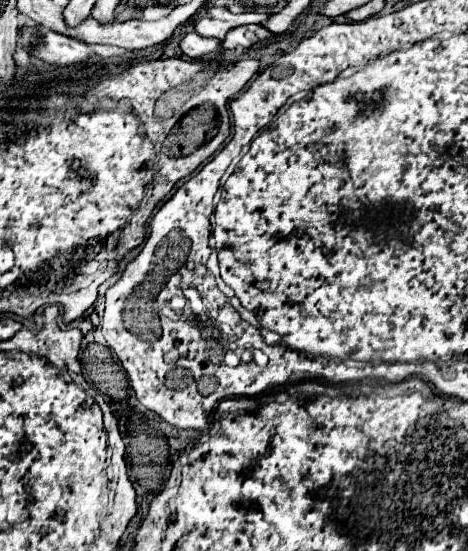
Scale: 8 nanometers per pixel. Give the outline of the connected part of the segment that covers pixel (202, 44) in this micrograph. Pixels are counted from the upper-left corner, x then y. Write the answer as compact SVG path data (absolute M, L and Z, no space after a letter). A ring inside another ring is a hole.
M190 31L180 39L180 49L184 55L188 55L192 59L202 59L204 55L218 53L220 41L212 39L212 37L202 37L196 31Z

